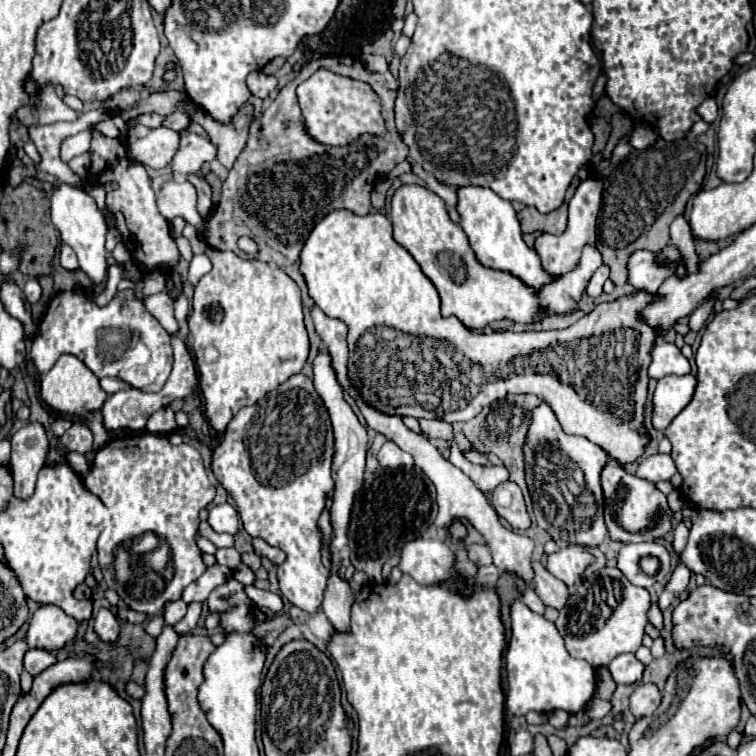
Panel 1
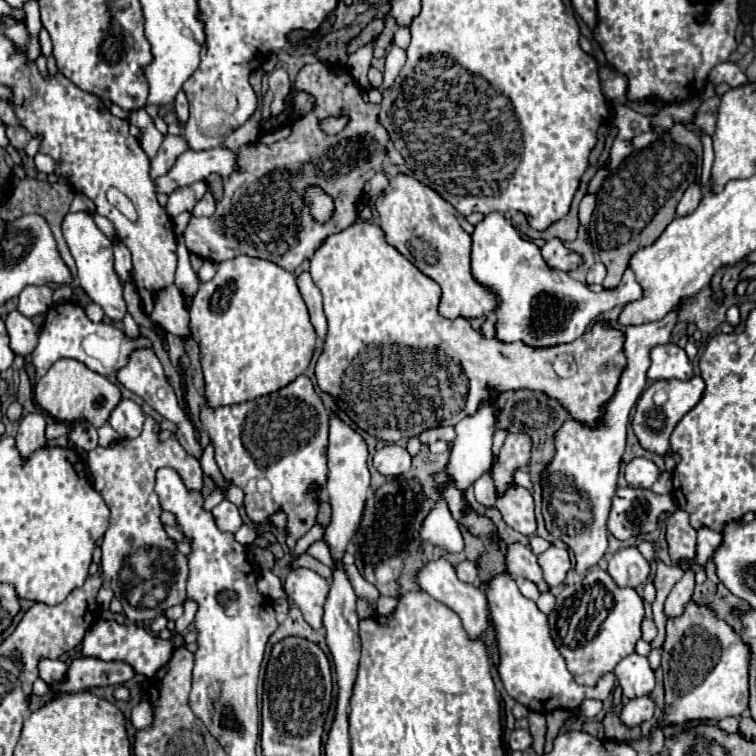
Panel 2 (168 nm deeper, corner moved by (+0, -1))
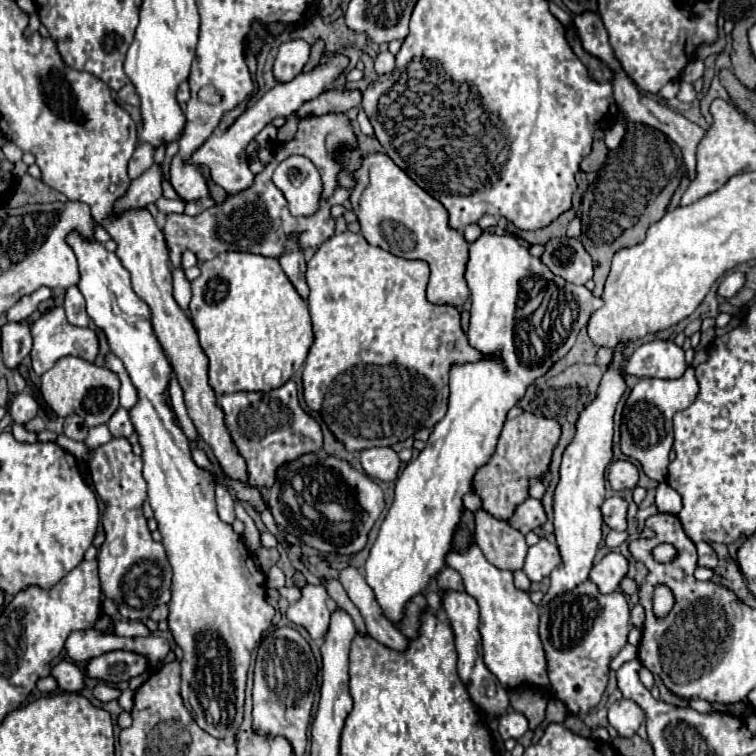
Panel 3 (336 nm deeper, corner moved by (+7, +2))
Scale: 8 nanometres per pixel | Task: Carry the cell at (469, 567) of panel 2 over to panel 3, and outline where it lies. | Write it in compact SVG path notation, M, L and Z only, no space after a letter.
M445 566L441 572L439 572L439 576L437 576L437 584L439 584L439 590L441 592L463 592L465 588L463 588L463 582L461 582L461 576L453 570L453 568L449 568L449 566Z

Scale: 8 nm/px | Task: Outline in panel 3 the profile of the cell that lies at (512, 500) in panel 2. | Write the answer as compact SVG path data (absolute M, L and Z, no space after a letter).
M529 498L525 500L523 504L517 506L513 518L509 520L509 524L513 528L517 528L521 534L527 534L539 526L543 526L547 520L547 514L543 510L543 504L541 500L535 500L535 498Z

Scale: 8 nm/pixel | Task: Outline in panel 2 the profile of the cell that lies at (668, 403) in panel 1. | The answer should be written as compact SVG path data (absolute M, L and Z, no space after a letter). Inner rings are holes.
M692 377L688 381L678 381L678 379L668 379L668 381L656 381L652 383L644 393L642 397L638 399L636 403L636 413L634 413L634 419L632 419L632 429L640 441L640 445L648 451L656 451L660 455L664 455L668 449L670 449L670 433L674 431L676 423L700 401L704 393L704 381L702 377ZM656 391L666 391L668 393L668 401L664 405L656 405L654 403L654 395Z

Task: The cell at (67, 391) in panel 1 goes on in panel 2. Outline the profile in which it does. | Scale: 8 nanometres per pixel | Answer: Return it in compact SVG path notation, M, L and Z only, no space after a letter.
M60 359L36 383L34 399L46 413L50 413L58 421L64 421L64 423L88 421L94 427L102 427L108 421L112 409L120 401L120 389L118 385L110 383L104 375L90 371L84 363L76 359Z

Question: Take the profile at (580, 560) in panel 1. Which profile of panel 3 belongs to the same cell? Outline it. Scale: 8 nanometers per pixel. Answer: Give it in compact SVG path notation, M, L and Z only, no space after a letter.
M541 538L535 546L529 548L523 572L529 576L529 580L541 582L545 576L551 574L551 570L559 562L561 562L561 556L559 556L557 546L551 544L551 542L547 542L545 538Z

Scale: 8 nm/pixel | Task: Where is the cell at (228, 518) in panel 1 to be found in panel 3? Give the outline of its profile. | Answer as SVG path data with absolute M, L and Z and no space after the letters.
M217 484L217 512L219 512L219 518L227 524L233 524L235 520L235 502L233 502L233 496L229 494L229 490L221 484Z

